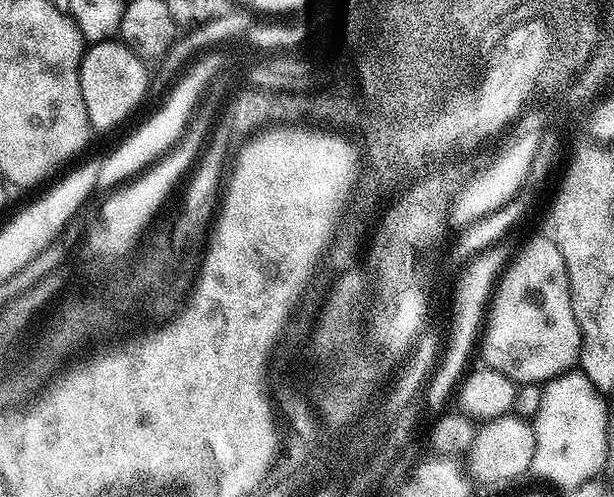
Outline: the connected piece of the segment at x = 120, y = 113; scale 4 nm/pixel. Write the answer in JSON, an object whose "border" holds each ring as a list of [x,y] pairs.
{"border":[[[111,38],[89,43],[80,63],[82,102],[86,102],[86,114],[97,133],[116,128],[132,112],[132,104],[140,100],[140,92],[148,88],[148,68],[127,44]]]}

